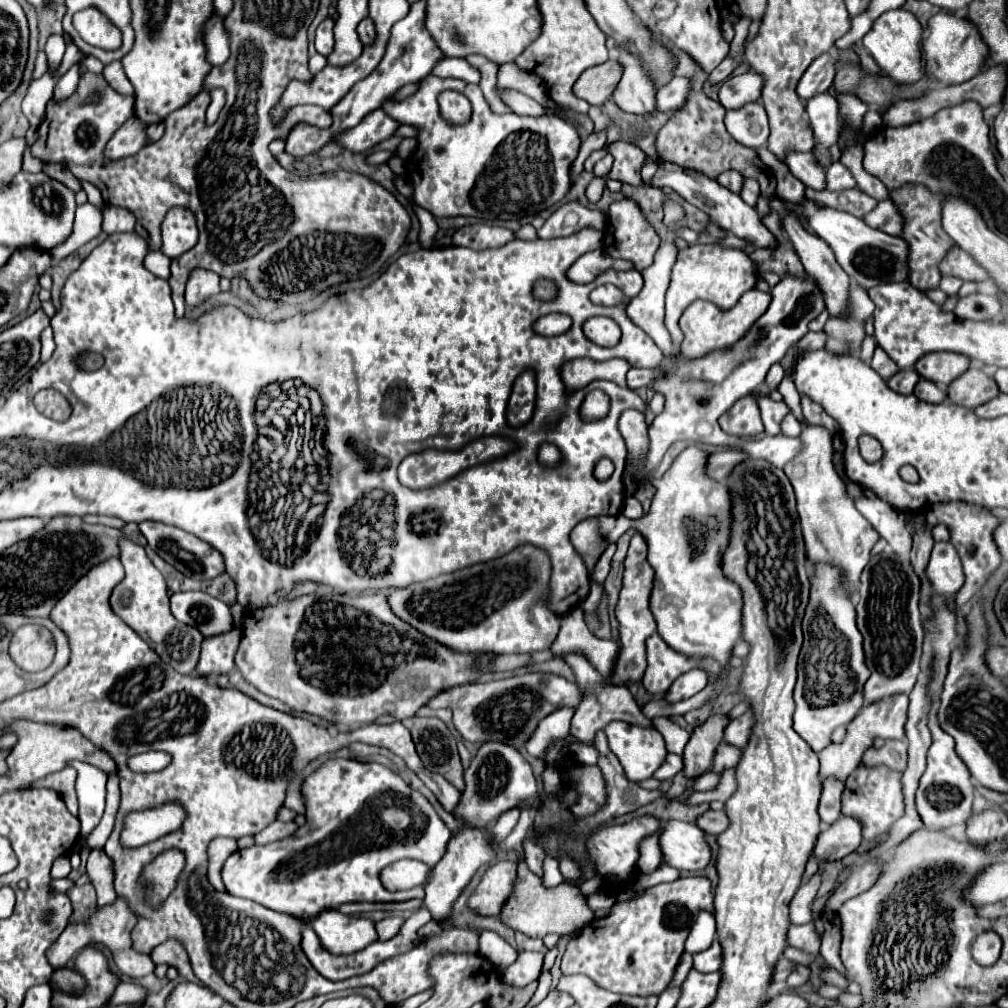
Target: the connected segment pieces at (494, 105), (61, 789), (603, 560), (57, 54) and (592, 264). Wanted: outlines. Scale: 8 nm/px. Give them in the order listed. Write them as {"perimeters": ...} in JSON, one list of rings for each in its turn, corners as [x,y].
{"perimeters":[[[[469,56],[467,62],[473,64],[473,66],[477,66],[477,68],[481,70],[481,84],[479,84],[479,86],[481,86],[481,90],[483,90],[487,102],[491,104],[491,110],[497,112],[497,114],[509,112],[509,108],[505,108],[505,104],[499,100],[497,90],[495,90],[495,86],[497,86],[497,68],[499,68],[499,66],[493,64],[493,62],[487,60],[487,58],[473,58],[473,56]]],[[[65,766],[63,770],[49,774],[47,778],[41,778],[39,782],[33,782],[33,788],[51,788],[57,794],[61,794],[63,802],[77,802],[77,792],[75,782],[77,780],[77,770],[73,766]]],[[[611,544],[611,546],[603,552],[603,556],[599,558],[599,562],[597,562],[597,566],[595,566],[595,572],[593,572],[593,576],[591,576],[595,582],[605,582],[605,578],[607,578],[607,574],[609,574],[609,564],[611,564],[613,554],[615,554],[615,544]]],[[[49,36],[47,40],[47,46],[45,46],[45,54],[49,58],[49,68],[55,70],[65,54],[65,42],[61,36]]],[[[593,250],[583,254],[567,272],[567,276],[573,282],[581,282],[587,284],[591,280],[595,280],[603,270],[607,268],[615,268],[615,270],[633,270],[635,266],[631,266],[631,262],[625,260],[615,260],[615,258],[603,258],[601,250]]]]}

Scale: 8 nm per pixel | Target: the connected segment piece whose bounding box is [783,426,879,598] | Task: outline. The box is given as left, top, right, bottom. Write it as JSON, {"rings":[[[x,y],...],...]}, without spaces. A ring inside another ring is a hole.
{"rings":[[[805,426],[801,432],[803,438],[803,452],[789,462],[783,470],[791,480],[797,496],[797,512],[801,518],[803,538],[807,546],[809,566],[829,564],[841,570],[841,586],[839,590],[855,596],[859,576],[871,558],[871,548],[879,540],[877,530],[855,510],[855,502],[851,500],[843,478],[833,468],[833,444],[831,432],[821,426]]]}

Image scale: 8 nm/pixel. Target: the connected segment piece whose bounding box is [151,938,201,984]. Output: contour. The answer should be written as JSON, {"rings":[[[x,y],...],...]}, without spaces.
{"rings":[[[169,938],[167,942],[159,944],[155,950],[151,952],[151,958],[155,964],[169,964],[169,966],[175,966],[179,970],[181,976],[185,976],[189,982],[195,982],[195,984],[201,984],[193,970],[191,970],[191,964],[189,964],[189,958],[187,958],[187,952],[183,950],[183,944],[181,942],[175,942],[175,938]]]}

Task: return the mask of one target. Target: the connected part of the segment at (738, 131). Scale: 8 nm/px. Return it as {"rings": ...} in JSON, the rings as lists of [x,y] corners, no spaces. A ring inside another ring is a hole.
{"rings":[[[751,102],[741,106],[739,110],[727,110],[725,114],[727,132],[749,148],[759,148],[769,138],[769,122],[763,104]]]}

